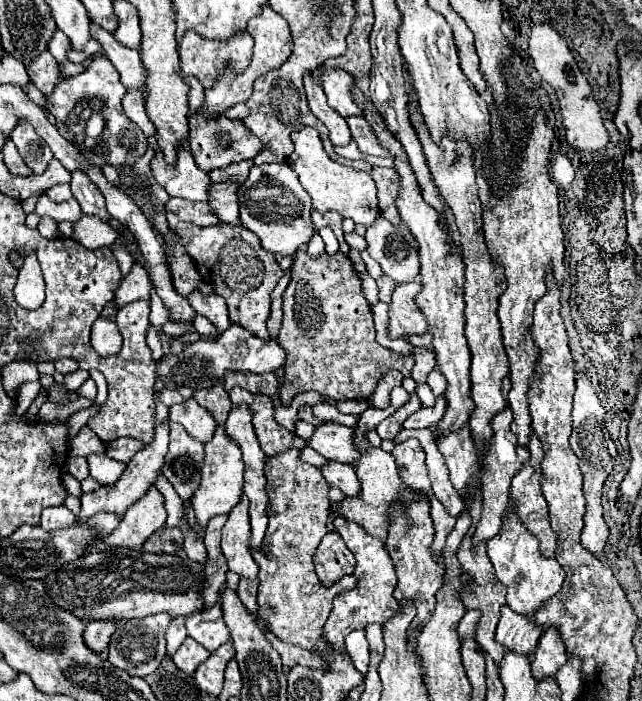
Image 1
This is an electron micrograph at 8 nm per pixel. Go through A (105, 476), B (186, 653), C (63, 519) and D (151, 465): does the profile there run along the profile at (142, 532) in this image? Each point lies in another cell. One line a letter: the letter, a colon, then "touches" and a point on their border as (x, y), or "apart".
A: apart
B: apart
C: apart
D: touches (136, 501)

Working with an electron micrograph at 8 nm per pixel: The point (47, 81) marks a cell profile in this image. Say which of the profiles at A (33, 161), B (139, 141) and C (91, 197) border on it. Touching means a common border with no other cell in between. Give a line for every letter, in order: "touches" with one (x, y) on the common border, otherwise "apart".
A: apart
B: touches (53, 87)
C: apart

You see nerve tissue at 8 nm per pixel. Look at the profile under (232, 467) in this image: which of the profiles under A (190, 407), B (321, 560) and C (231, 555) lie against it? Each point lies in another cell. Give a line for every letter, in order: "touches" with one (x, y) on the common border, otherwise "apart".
A: touches (213, 435)
B: apart
C: touches (235, 505)

